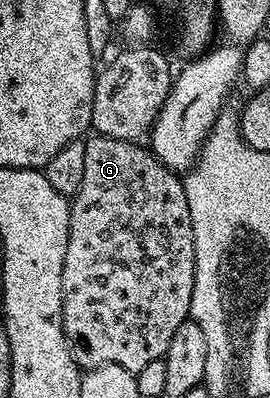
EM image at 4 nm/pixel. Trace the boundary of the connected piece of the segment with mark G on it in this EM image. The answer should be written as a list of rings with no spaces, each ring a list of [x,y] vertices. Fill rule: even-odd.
[[[98,135],[88,136],[85,140],[85,176],[81,178],[81,187],[70,198],[69,239],[65,247],[65,263],[61,271],[61,291],[63,292],[63,334],[69,351],[80,370],[96,369],[102,365],[125,367],[136,374],[148,363],[162,361],[173,343],[173,334],[177,327],[188,320],[193,299],[193,275],[195,274],[195,248],[193,247],[193,223],[189,219],[189,203],[185,199],[183,183],[178,172],[165,168],[155,158],[150,148],[133,141],[109,139]]]

